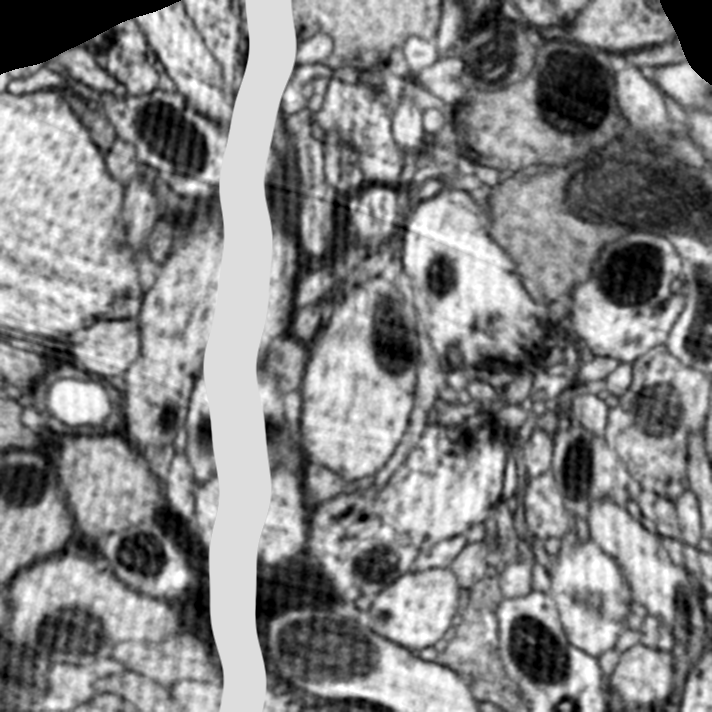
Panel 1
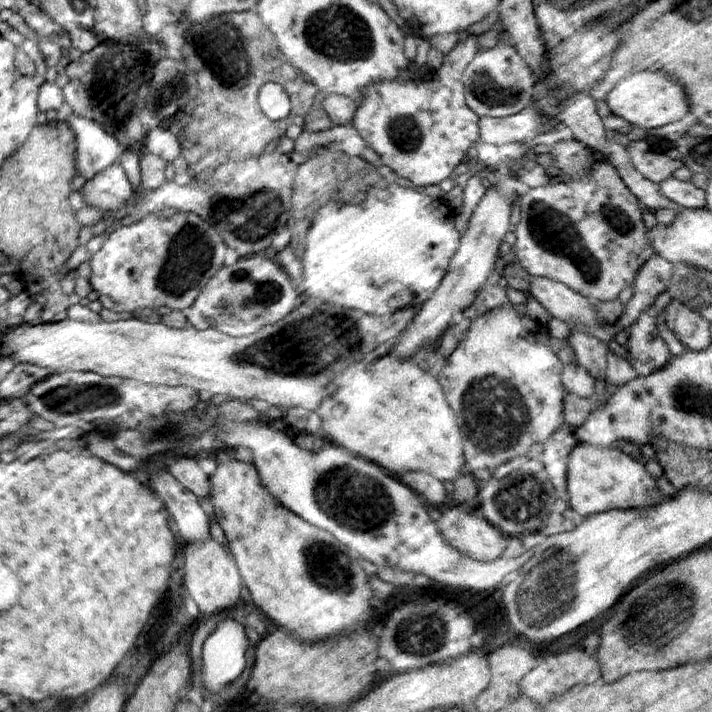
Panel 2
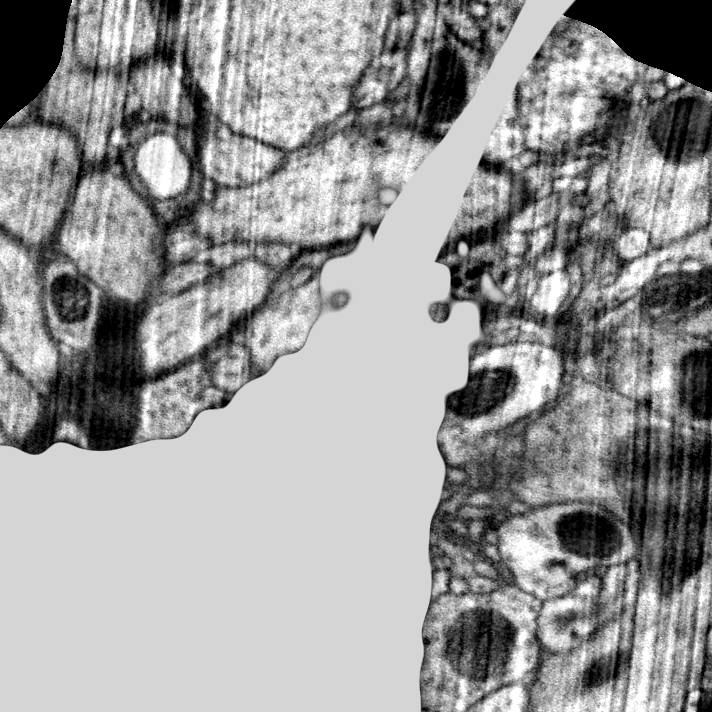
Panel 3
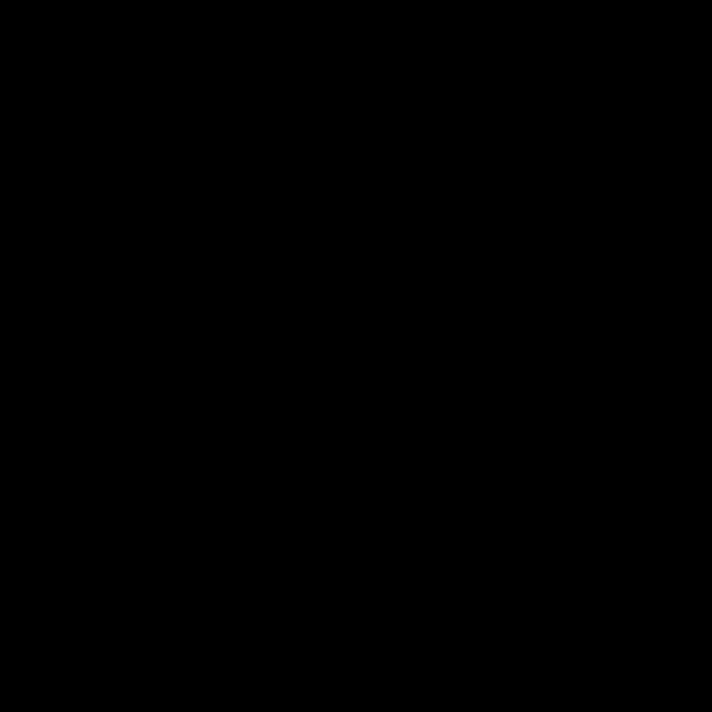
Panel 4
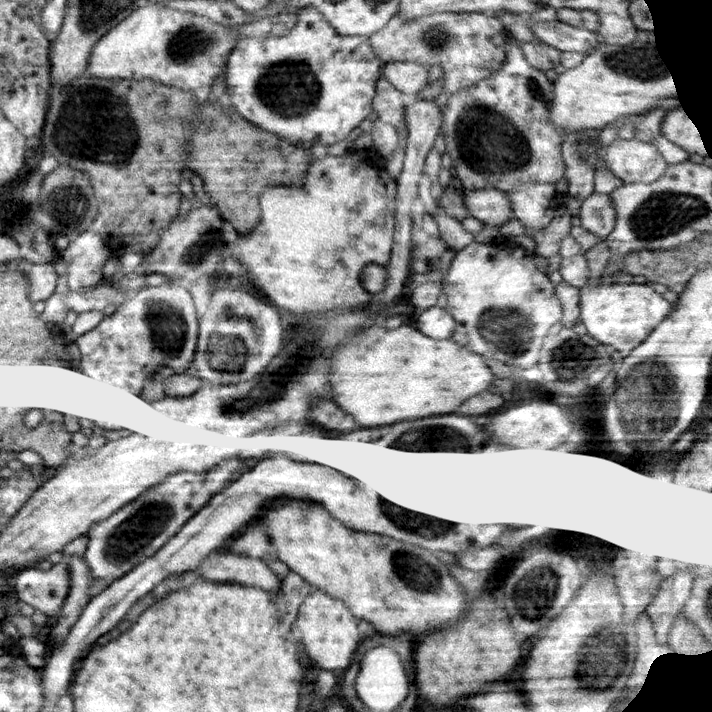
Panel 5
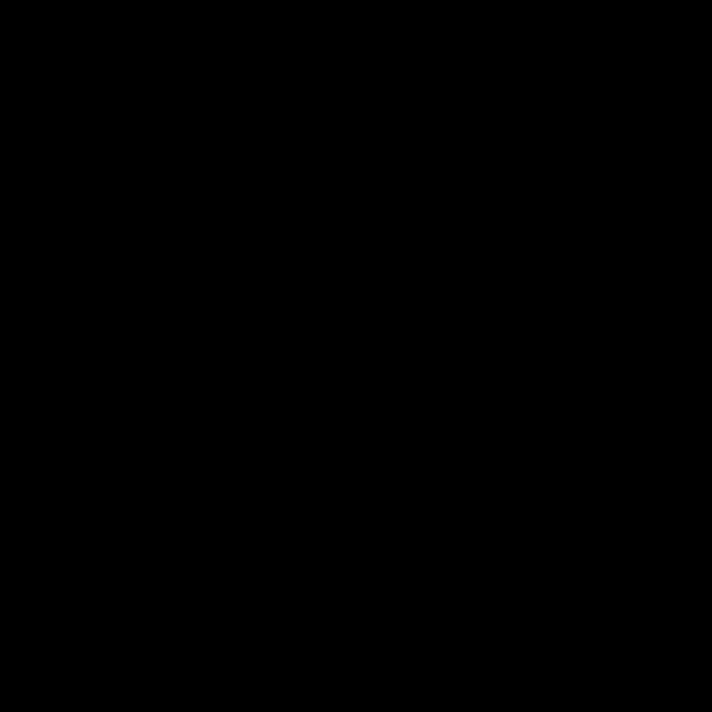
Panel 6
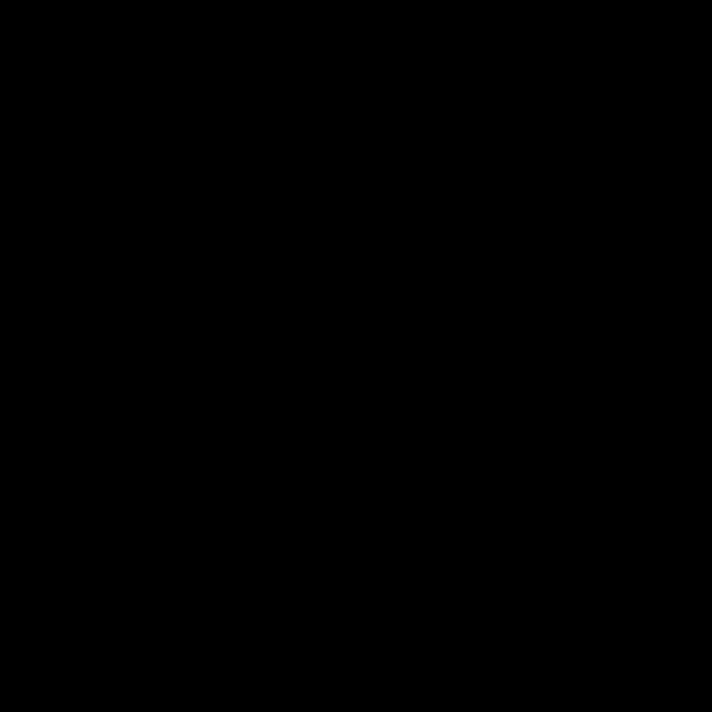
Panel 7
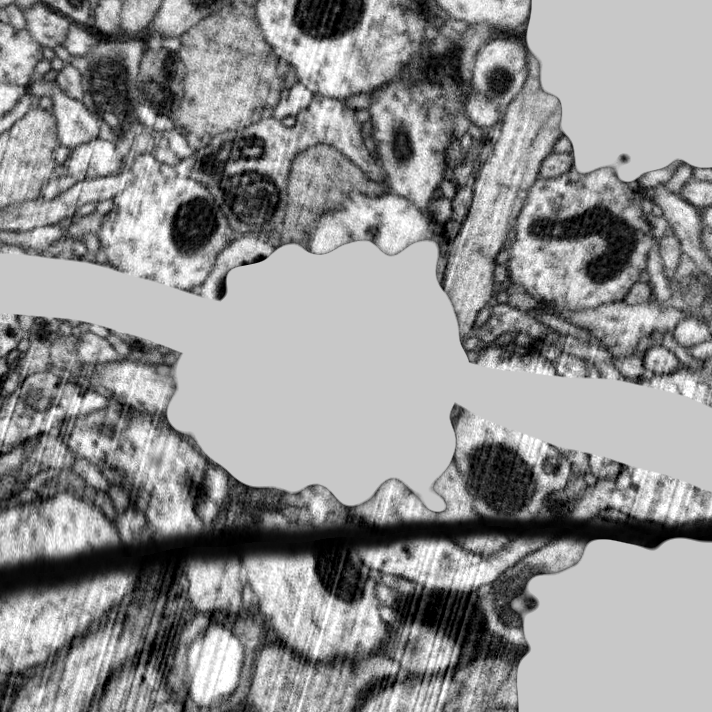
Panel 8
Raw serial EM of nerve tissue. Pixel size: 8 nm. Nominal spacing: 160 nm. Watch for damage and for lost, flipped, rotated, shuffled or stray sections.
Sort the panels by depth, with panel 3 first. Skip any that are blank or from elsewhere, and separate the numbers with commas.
3, 1, 5, 2, 8

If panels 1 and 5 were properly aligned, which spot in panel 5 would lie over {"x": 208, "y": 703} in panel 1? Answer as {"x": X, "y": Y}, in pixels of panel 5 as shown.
{"x": 704, "y": 456}

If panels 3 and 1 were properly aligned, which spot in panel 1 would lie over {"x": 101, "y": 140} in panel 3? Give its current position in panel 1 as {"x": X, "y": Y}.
{"x": 49, "y": 441}

